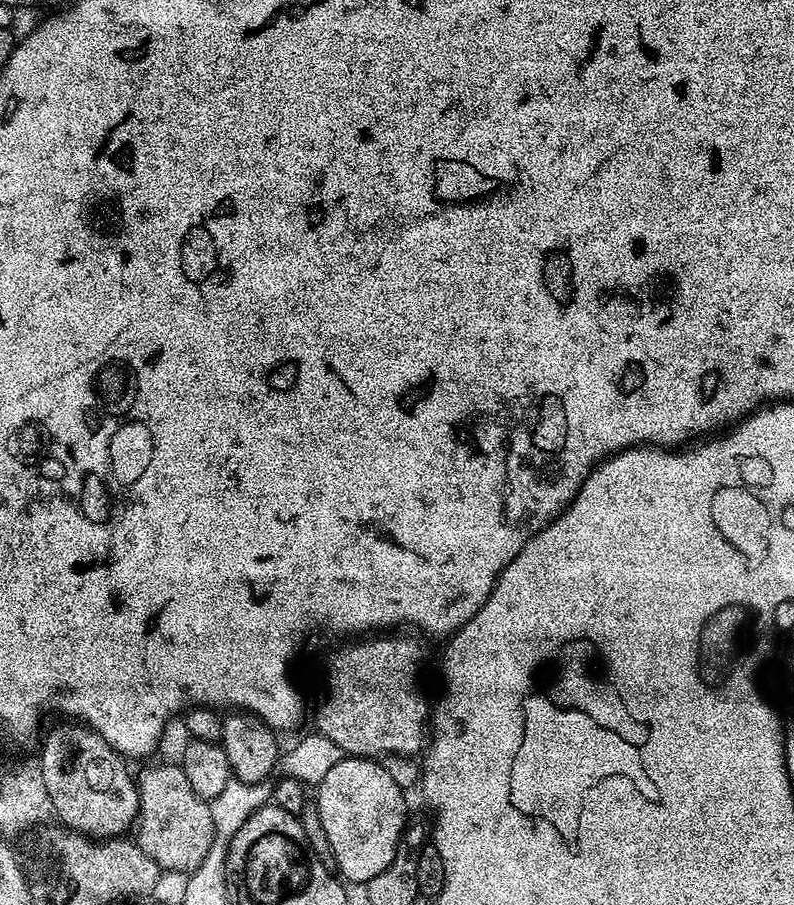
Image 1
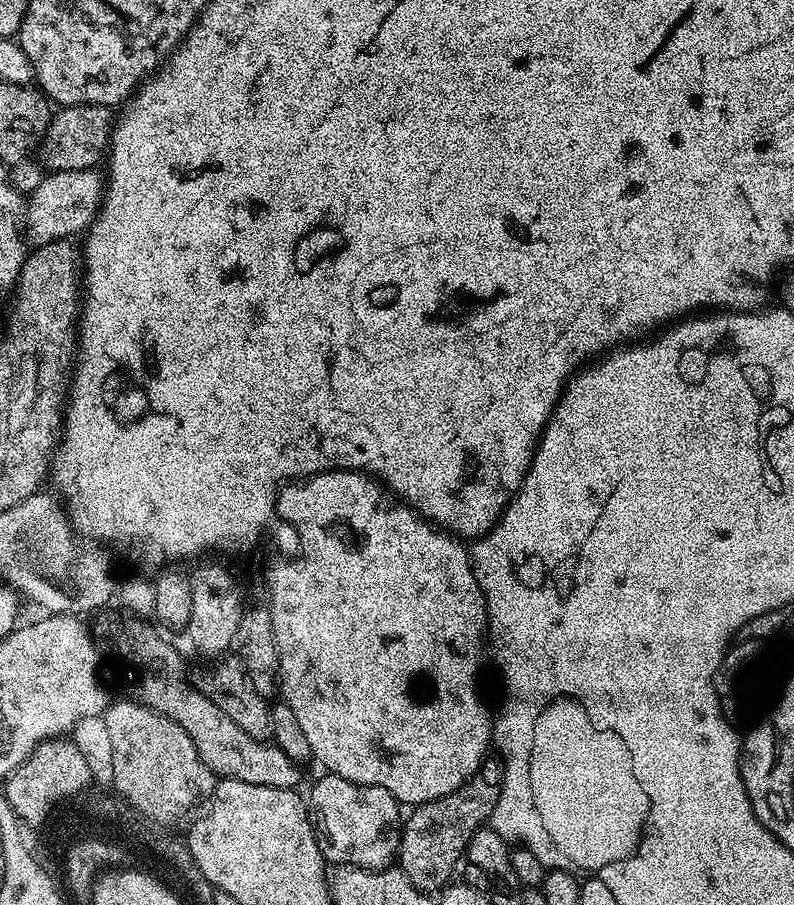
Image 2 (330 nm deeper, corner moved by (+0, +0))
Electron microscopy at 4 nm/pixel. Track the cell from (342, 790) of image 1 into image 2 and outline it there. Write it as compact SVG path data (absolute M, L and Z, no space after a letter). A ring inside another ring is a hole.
M324 774L321 777L313 786L312 793L307 793L306 803L308 814L312 817L312 828L316 831L318 850L324 855L325 861L332 866L349 868L379 870L389 867L397 859L402 831L402 808L392 797L390 790L369 784L355 784L346 778L338 778L331 774Z

